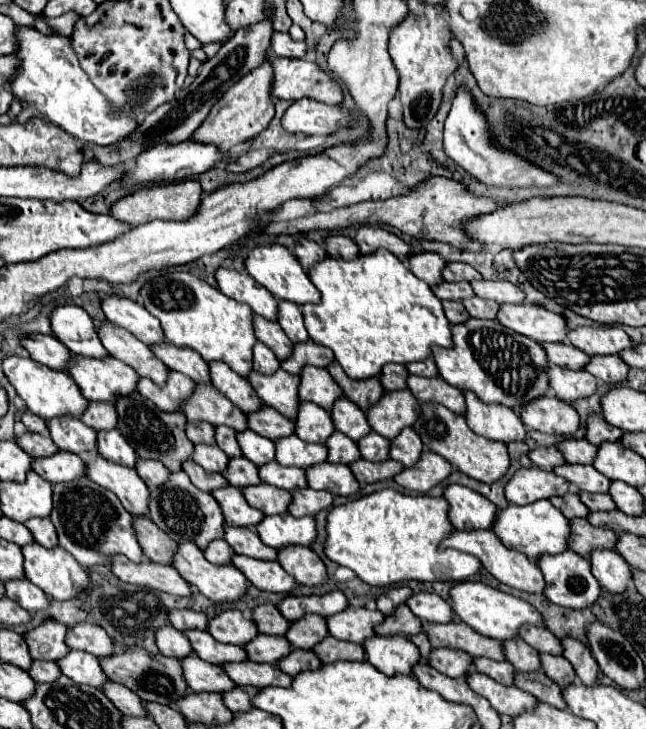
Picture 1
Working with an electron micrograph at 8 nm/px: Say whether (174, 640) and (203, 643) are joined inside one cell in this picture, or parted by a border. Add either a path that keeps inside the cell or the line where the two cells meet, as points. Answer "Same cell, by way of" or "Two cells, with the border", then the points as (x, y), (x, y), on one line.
Two cells, with the border (185, 632), (186, 637), (188, 637), (190, 643), (192, 644), (192, 647), (194, 648), (194, 654)

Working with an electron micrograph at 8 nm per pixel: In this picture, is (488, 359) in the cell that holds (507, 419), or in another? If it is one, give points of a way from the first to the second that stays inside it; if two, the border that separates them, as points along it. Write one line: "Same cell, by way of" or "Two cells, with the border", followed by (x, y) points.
Two cells, with the border (464, 392), (475, 393), (475, 396), (484, 403), (500, 404), (505, 408), (519, 411)

